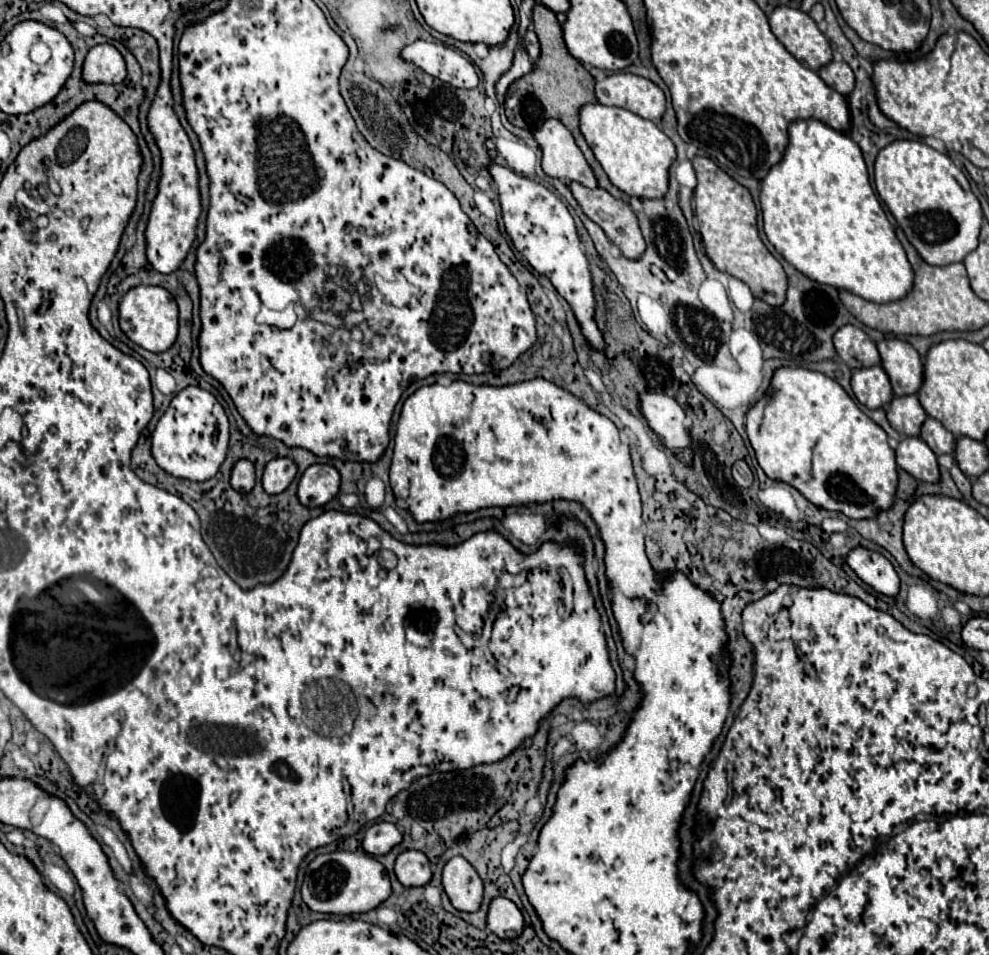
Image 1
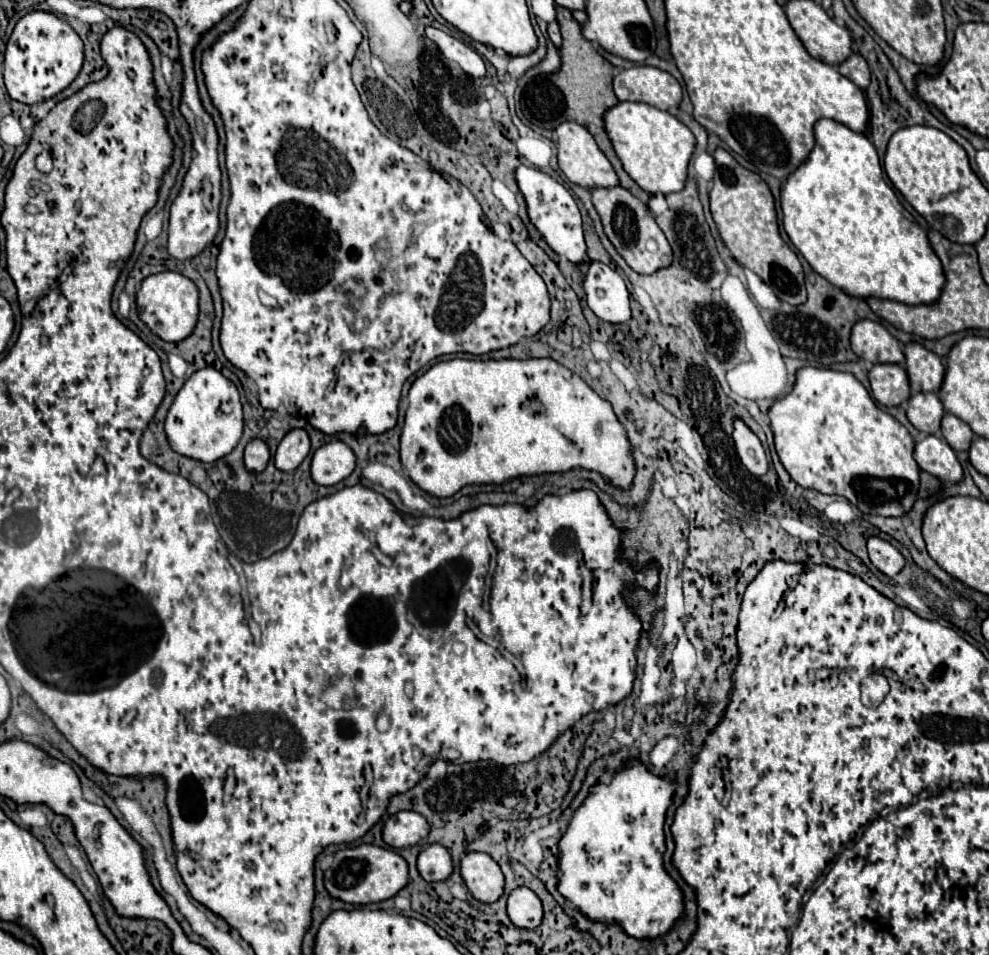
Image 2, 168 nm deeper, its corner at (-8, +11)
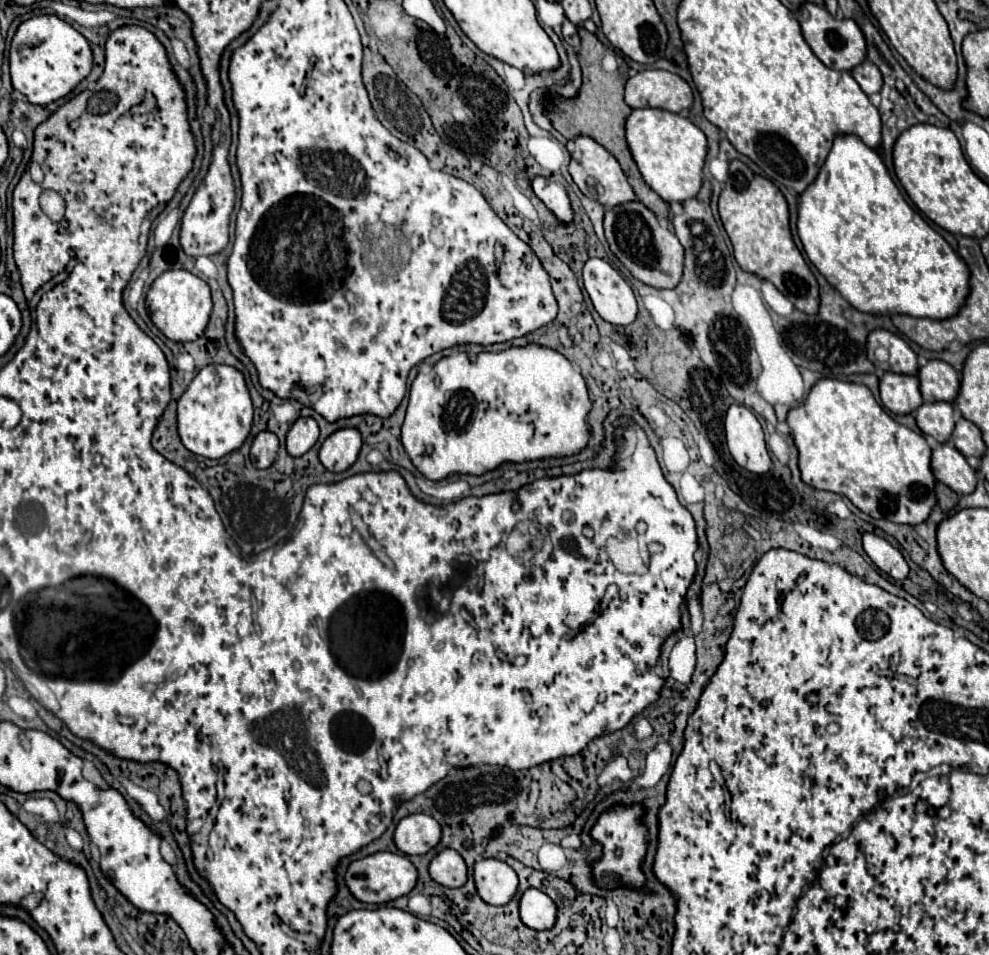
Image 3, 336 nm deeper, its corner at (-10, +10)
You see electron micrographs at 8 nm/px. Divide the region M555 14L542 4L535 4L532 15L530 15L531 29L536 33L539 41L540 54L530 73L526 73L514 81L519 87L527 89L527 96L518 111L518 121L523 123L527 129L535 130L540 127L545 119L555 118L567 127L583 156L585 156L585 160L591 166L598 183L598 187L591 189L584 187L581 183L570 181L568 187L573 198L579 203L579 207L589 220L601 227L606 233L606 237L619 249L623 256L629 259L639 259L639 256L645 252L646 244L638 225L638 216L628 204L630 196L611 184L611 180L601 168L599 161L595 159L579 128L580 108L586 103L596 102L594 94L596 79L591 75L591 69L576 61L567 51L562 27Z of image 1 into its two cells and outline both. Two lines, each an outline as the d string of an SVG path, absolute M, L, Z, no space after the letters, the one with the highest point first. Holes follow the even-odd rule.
M535 4L532 15L530 15L532 20L531 29L536 33L537 40L539 41L540 54L530 73L526 73L514 81L519 87L527 89L527 96L518 111L518 121L523 123L527 129L535 130L547 118L558 119L560 123L563 123L567 127L571 135L573 135L575 143L577 143L583 156L585 156L585 160L591 166L599 188L605 189L605 191L608 191L609 194L617 199L629 202L630 196L611 184L611 180L605 174L604 169L601 168L599 161L595 159L593 152L583 138L583 134L581 134L579 128L579 110L586 103L596 102L594 94L596 79L591 75L591 69L576 61L575 58L571 57L569 51L567 51L567 46L563 39L562 27L555 14L551 9L542 4Z
M570 181L568 187L583 213L590 221L601 227L606 233L606 237L619 249L622 255L629 259L639 259L639 256L645 252L646 244L638 225L638 216L632 211L628 202L613 197L599 186L591 189L590 187L584 187L581 183Z

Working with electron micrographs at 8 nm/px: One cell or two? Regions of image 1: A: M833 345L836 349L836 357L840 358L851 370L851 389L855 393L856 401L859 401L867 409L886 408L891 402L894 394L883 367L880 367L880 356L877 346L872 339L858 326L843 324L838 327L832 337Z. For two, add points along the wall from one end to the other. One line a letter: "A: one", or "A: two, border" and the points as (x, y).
A: two, border (879, 365), (872, 364), (852, 370)

